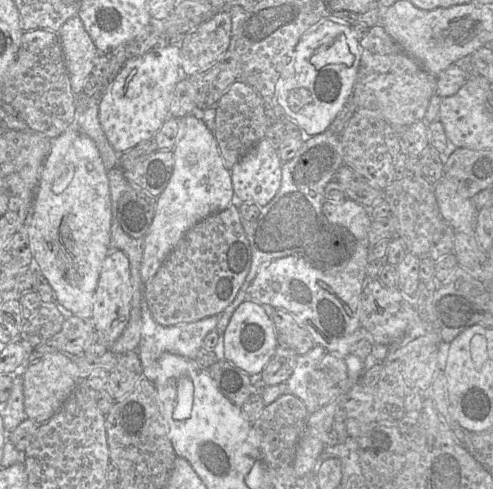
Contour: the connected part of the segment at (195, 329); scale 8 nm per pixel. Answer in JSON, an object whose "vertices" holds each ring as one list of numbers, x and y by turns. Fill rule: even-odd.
{"vertices":[[145,296,141,303,141,313,142,330,137,353,141,361,143,378,151,383,154,383,158,376,158,360,162,354,173,353,184,358,195,359,198,351,203,347,204,338,216,329,219,320,219,315,213,315,195,322,163,326,153,318]]}

